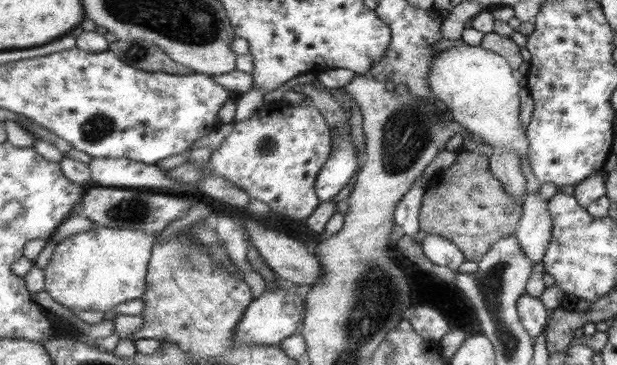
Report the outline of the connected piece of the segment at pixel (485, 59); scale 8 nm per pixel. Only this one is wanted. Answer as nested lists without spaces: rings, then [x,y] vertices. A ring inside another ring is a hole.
[[[461,46],[438,52],[429,72],[429,82],[433,97],[442,99],[450,110],[451,118],[461,124],[475,136],[479,136],[485,144],[494,148],[511,148],[519,158],[527,158],[529,154],[529,138],[526,138],[526,128],[520,122],[520,86],[514,78],[508,60],[493,51],[481,46]]]

